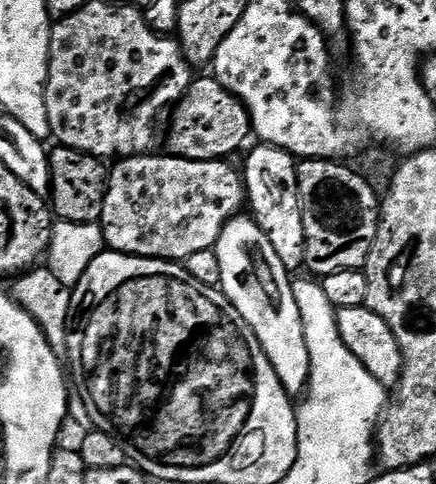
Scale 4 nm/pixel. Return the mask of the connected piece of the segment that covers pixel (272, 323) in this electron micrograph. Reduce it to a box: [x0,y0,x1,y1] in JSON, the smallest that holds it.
[215,215,312,395]

